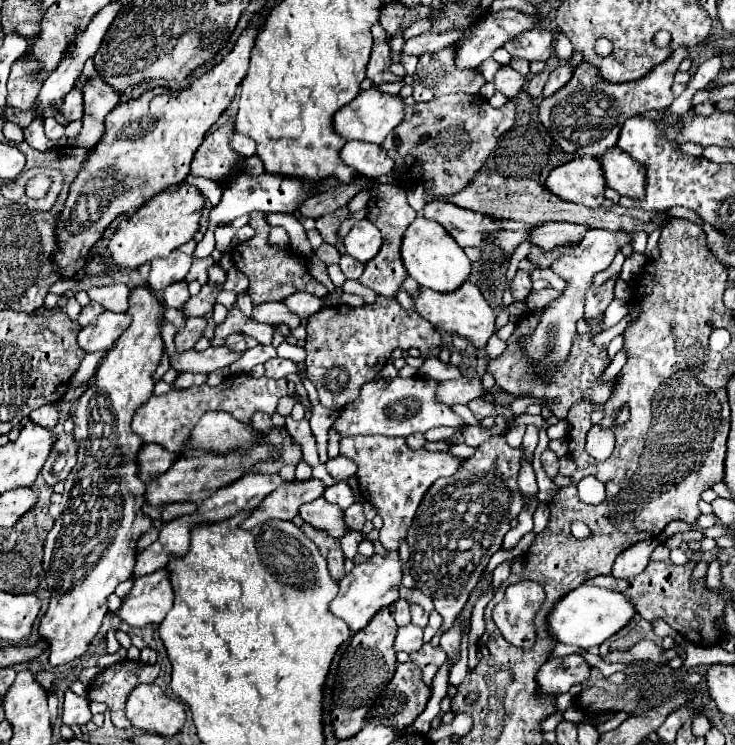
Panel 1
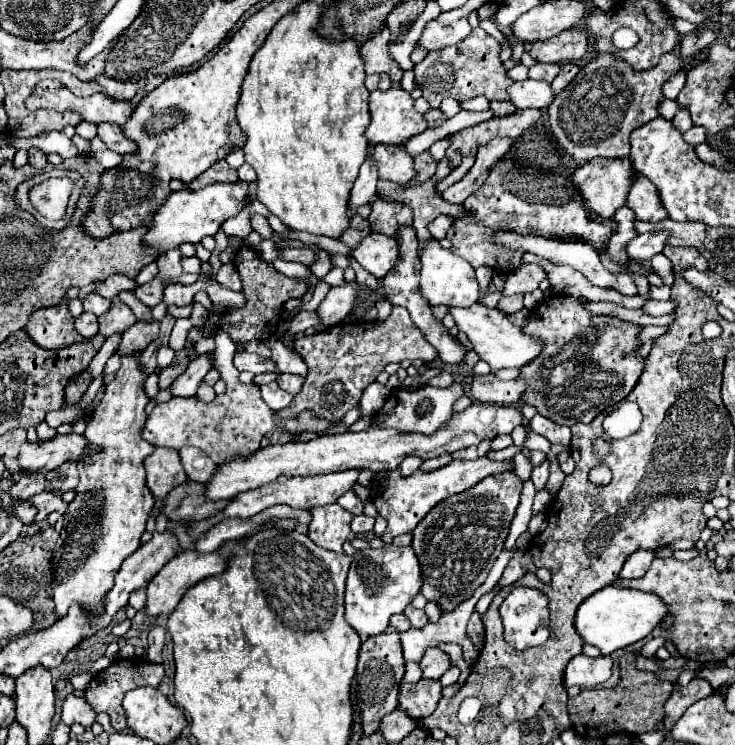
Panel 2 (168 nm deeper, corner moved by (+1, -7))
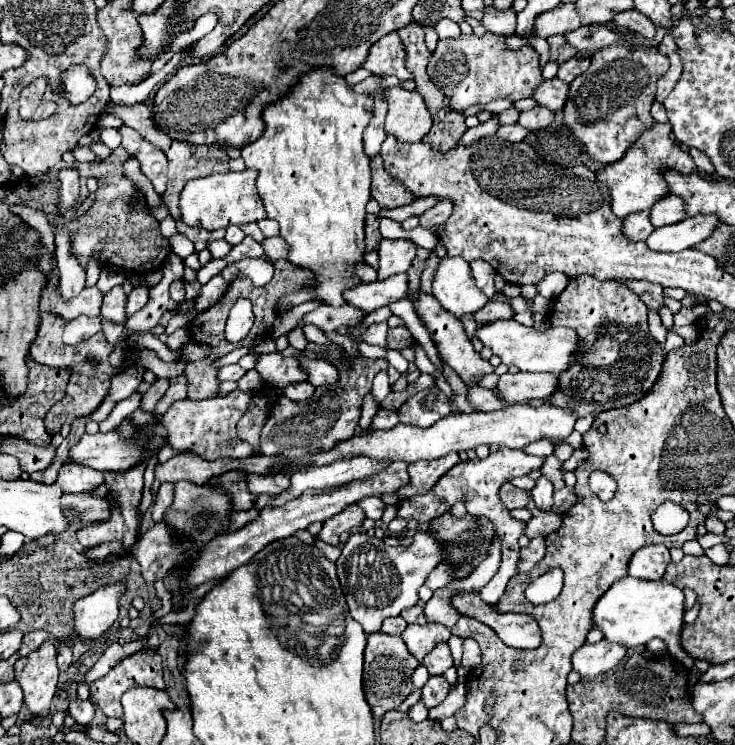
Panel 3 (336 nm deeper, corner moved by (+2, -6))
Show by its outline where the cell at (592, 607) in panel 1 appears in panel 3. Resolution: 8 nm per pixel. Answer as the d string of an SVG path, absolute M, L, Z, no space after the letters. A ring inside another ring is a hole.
M623 577L615 581L607 593L593 607L593 625L603 631L605 641L619 643L627 649L641 647L653 637L663 639L669 645L673 659L685 667L693 667L693 659L681 647L681 625L683 625L683 591L671 583L661 581L639 581Z

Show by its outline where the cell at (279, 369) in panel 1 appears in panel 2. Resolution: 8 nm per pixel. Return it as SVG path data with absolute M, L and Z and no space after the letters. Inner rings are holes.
M280 374L276 382L278 382L278 386L280 386L282 390L286 390L286 392L292 394L292 396L296 396L296 394L300 392L302 384L304 384L304 378L302 378L302 376L294 376L294 374Z

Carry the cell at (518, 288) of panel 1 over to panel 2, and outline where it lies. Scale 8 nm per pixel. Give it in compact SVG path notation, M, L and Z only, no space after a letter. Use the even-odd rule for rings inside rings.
M516 294L516 296L502 296L496 308L502 310L502 314L506 314L506 316L510 316L510 314L522 310L522 294Z

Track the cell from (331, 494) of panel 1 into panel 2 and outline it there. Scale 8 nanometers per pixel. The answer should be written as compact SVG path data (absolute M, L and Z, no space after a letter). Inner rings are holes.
M354 490L346 492L344 496L340 496L340 498L338 498L338 504L340 504L342 508L350 510L352 514L362 514L362 510L364 510L364 504L362 504L362 500L358 498L358 494L356 494Z

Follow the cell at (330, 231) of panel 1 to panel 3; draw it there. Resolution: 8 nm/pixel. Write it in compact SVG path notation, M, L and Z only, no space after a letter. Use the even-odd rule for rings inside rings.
M367 215L367 219L365 219L365 247L367 247L367 251L373 251L379 241L381 241L379 217L377 215Z

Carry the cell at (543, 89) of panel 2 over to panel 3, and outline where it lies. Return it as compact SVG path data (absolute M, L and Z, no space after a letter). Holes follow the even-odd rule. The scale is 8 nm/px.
M557 77L551 81L543 81L531 95L531 99L537 101L537 105L549 107L551 111L557 111L565 103L565 95L569 91L567 83L561 83Z

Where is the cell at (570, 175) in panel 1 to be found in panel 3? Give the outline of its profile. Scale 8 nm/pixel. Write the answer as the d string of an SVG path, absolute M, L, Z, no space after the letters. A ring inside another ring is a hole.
M657 123L653 129L645 131L645 135L641 135L633 147L627 149L625 157L605 165L601 171L597 171L597 181L605 183L609 189L609 197L611 197L611 209L613 215L617 215L619 219L623 219L629 213L637 213L637 211L647 211L653 203L653 199L657 199L657 195L667 195L667 183L661 179L661 171L665 167L675 167L681 173L689 173L689 171L699 171L693 163L693 159L681 151L669 137L671 127L669 123Z

